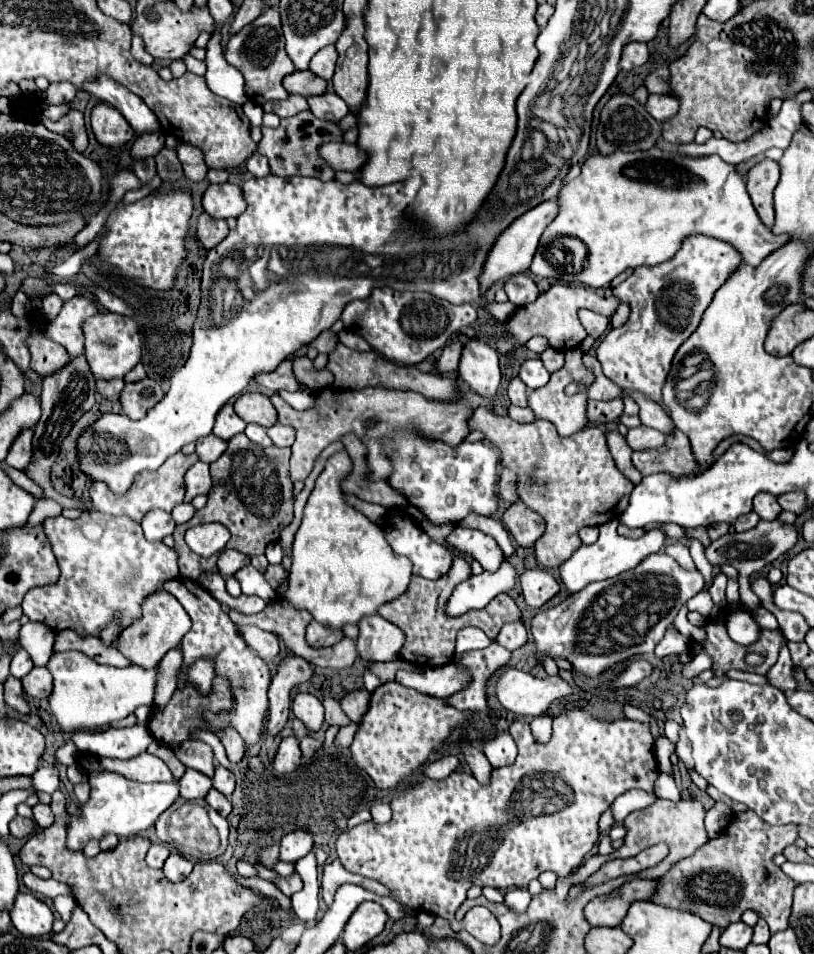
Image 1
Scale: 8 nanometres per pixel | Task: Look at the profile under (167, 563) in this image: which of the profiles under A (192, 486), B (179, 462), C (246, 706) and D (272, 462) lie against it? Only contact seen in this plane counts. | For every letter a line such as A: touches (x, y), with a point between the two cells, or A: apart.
A: apart
B: touches (114, 514)
C: touches (169, 580)
D: touches (177, 561)

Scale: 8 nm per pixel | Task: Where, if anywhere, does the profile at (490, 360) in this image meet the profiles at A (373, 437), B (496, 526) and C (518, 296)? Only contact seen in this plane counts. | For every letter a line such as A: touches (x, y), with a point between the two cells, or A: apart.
A: touches (476, 393)
B: apart
C: apart

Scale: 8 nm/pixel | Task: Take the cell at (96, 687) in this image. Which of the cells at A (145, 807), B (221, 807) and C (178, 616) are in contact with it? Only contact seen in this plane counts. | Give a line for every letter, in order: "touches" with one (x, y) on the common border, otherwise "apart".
A: apart
B: apart
C: touches (142, 666)

